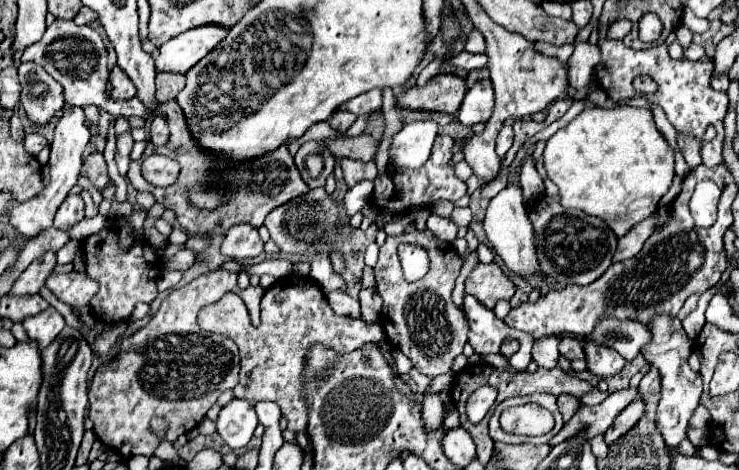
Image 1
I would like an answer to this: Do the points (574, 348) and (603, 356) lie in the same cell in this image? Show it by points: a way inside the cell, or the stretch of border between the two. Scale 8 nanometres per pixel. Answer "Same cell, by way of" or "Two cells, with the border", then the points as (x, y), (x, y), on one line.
Two cells, with the border (585, 341), (584, 347), (588, 364), (587, 370)

